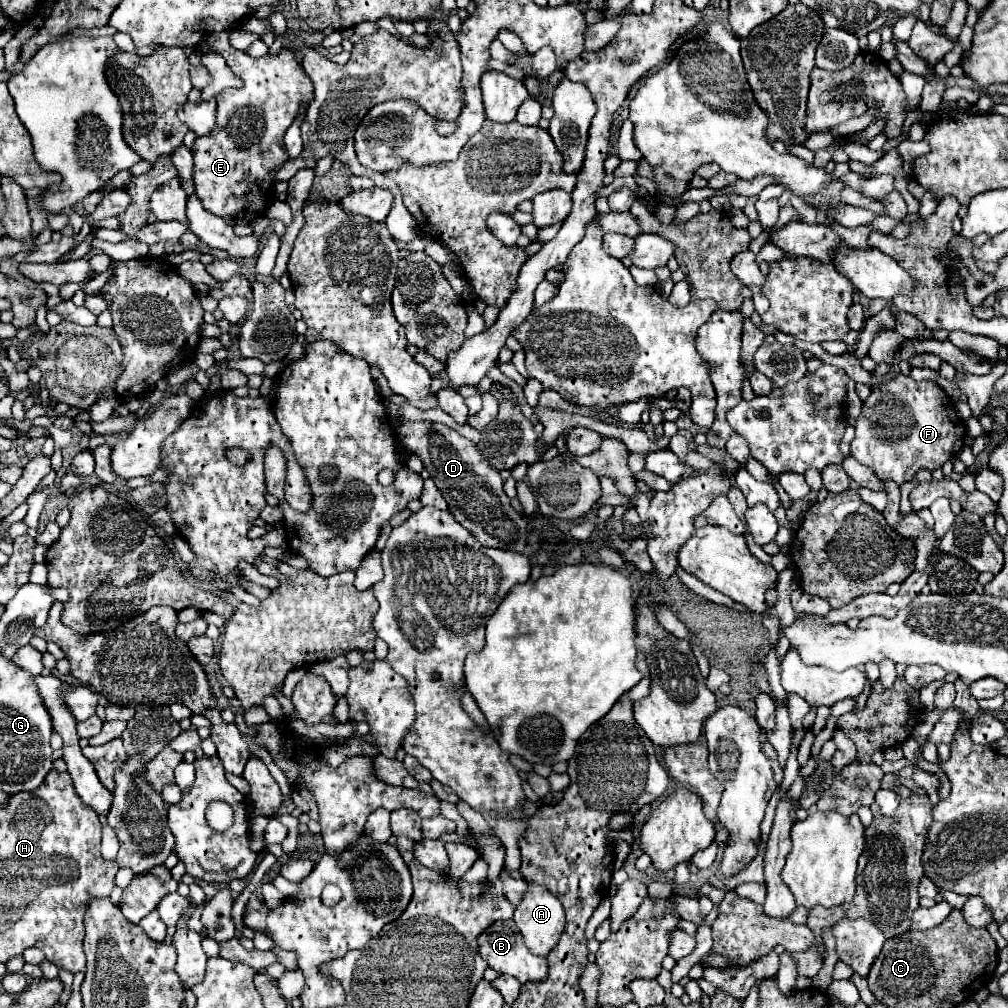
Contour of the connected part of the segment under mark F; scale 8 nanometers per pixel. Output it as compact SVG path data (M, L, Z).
M898 375L882 385L876 385L870 397L862 405L862 415L856 421L856 435L850 443L850 455L858 459L862 465L870 467L882 481L894 481L898 485L910 481L918 469L938 469L948 459L956 457L964 447L966 425L958 417L952 399L934 383L934 381L916 381L912 377Z

